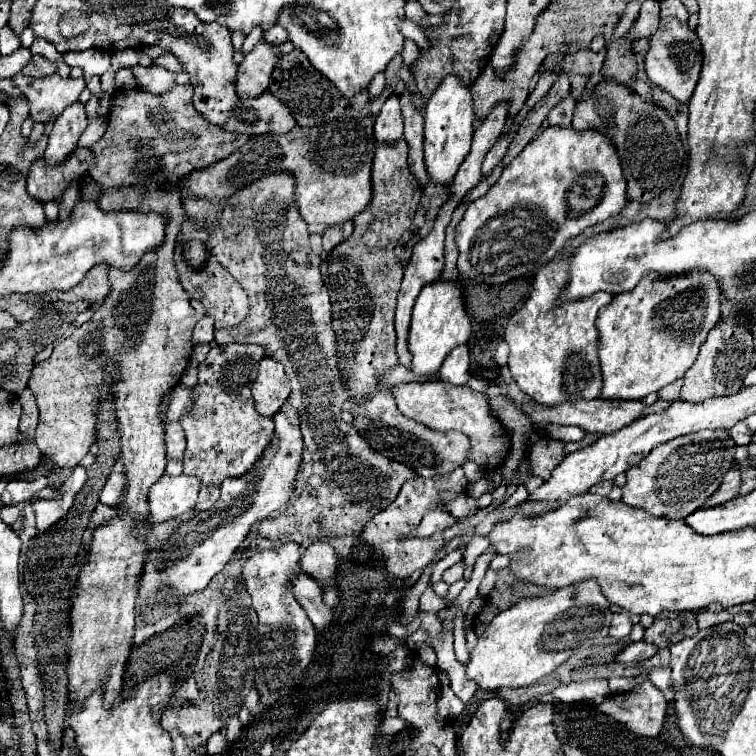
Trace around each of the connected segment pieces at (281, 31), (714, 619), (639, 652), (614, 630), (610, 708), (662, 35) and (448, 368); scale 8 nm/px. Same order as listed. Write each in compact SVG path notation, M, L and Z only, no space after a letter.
M277 24L275 28L271 28L271 32L265 32L265 40L267 40L269 44L283 44L283 42L289 40L289 34L287 34L285 28L281 28L281 26Z
M709 610L697 614L697 624L699 624L701 630L709 628L709 626L715 626L715 624L721 624L721 622L727 622L727 620L733 620L733 616L727 610L721 610L719 614L709 612Z
M633 642L629 646L625 646L617 656L615 656L615 662L619 664L629 664L629 662L641 662L641 660L647 660L651 658L653 654L657 652L655 646L647 644L647 642Z
M619 612L619 614L613 616L613 624L611 624L611 632L609 632L609 634L611 634L613 638L621 640L621 638L629 636L631 628L633 628L633 624L631 624L631 620L629 620L629 614Z
M647 680L637 692L611 694L597 706L597 712L611 716L637 736L655 738L665 722L667 702L663 700L663 694Z
M671 18L671 22L667 24L665 30L657 30L651 38L651 48L645 56L645 70L649 80L663 88L665 92L669 92L675 100L679 102L687 102L695 90L695 84L699 80L699 72L701 72L701 44L695 32L689 30L687 24L677 22L675 18Z
M467 344L455 346L443 366L441 366L441 380L449 384L465 384L469 380L469 348Z

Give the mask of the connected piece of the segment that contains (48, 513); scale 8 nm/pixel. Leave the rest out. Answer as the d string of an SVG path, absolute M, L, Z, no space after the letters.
M75 466L71 476L61 484L61 488L57 490L57 498L53 500L35 500L33 502L33 510L37 516L37 528L39 530L47 530L51 528L55 522L59 522L71 508L73 498L77 492L83 490L85 484L85 468L83 466Z

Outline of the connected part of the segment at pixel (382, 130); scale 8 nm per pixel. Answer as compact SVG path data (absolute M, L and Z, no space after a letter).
M393 94L383 104L381 114L377 116L373 136L377 144L395 144L395 140L403 140L403 114L399 108L399 96Z

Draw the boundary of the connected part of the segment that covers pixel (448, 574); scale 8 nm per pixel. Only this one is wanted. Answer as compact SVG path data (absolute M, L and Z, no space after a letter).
M461 562L461 564L455 564L455 566L451 566L451 568L447 568L447 570L443 572L443 582L453 584L453 582L461 580L461 578L463 578L463 570L465 570L465 564L463 564L463 562Z

